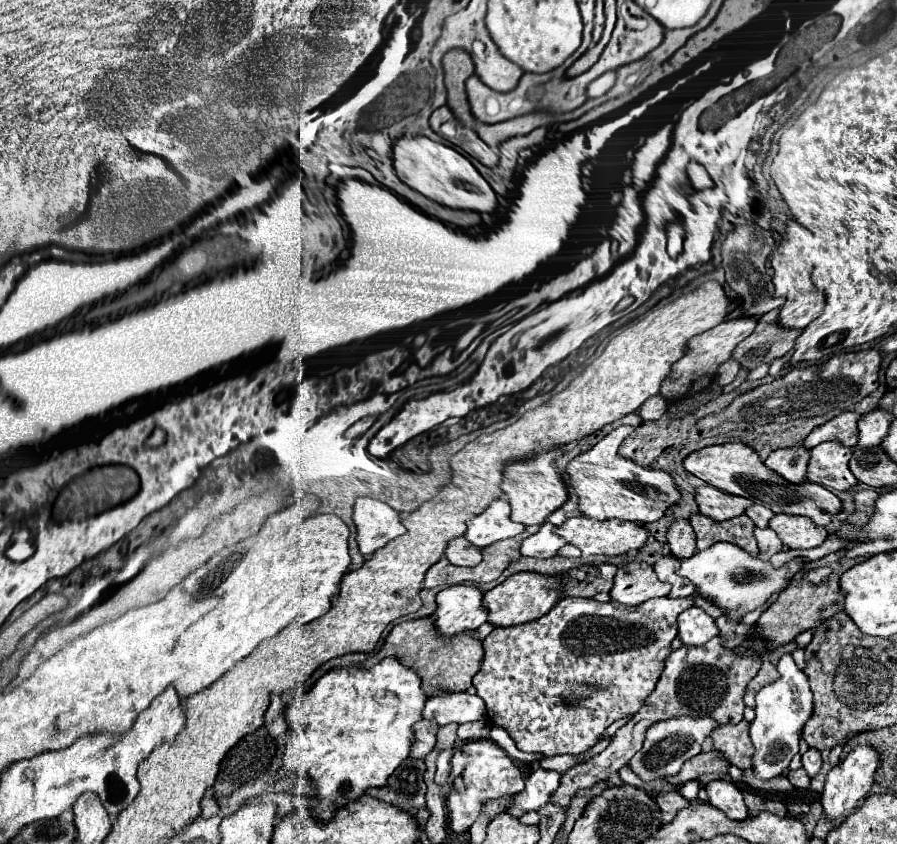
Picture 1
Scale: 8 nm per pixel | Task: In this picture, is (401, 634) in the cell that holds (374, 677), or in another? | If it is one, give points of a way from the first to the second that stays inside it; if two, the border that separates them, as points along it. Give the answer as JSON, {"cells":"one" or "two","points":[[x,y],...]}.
{"cells":"two","points":[[360,665],[363,668],[369,669],[389,656],[397,656],[403,664],[417,669],[419,676],[423,679],[424,689],[428,697]]}

